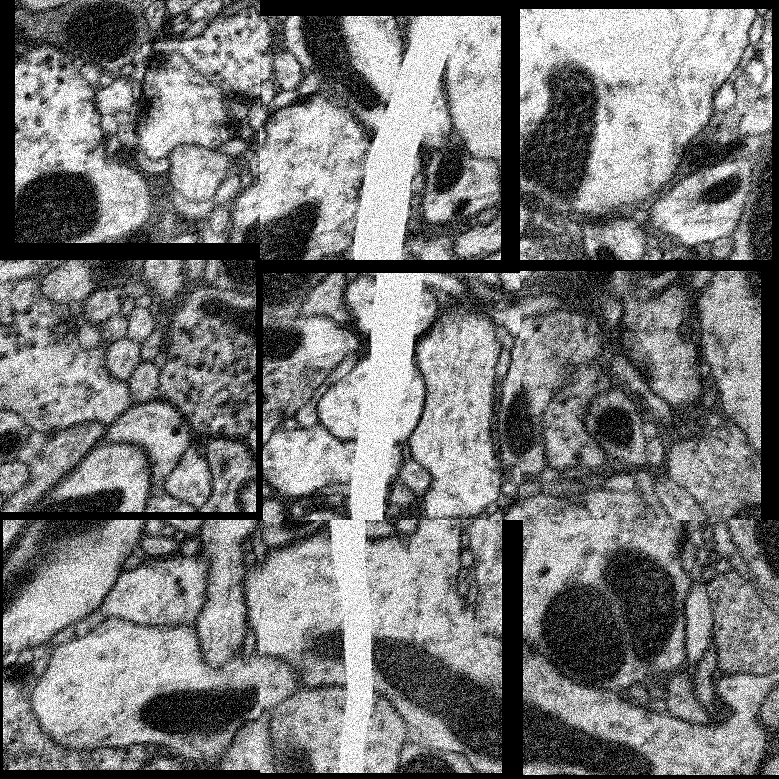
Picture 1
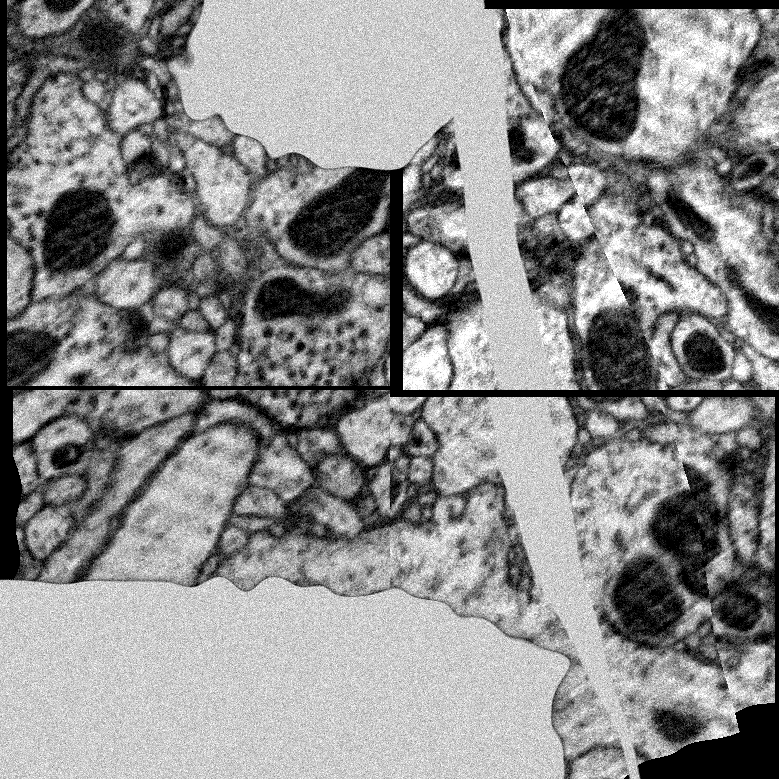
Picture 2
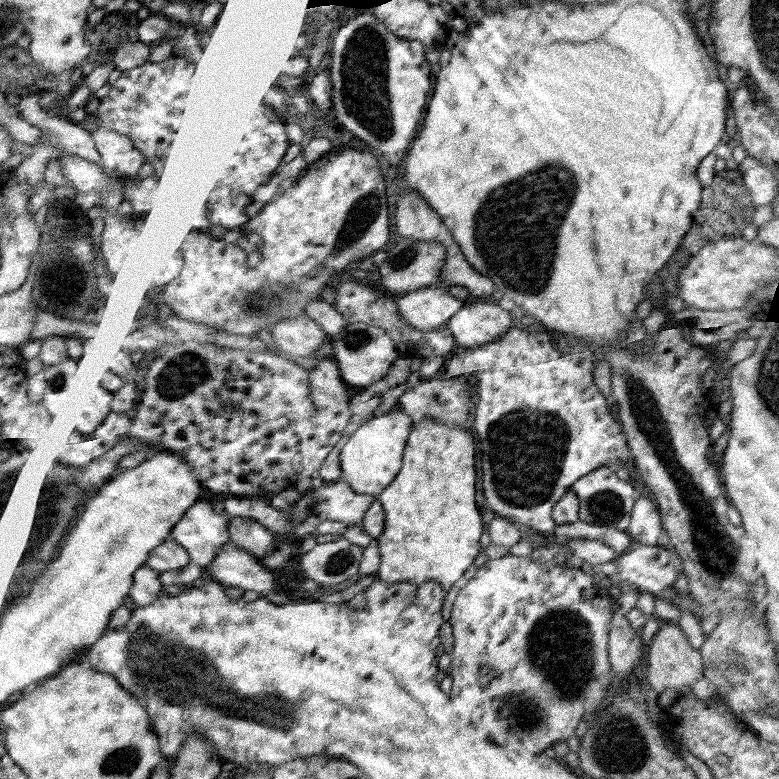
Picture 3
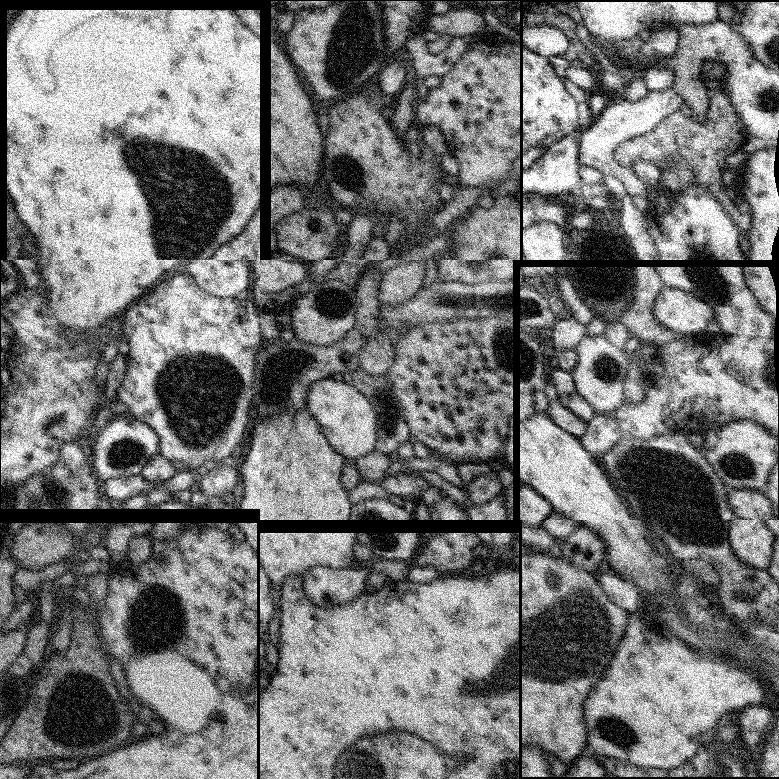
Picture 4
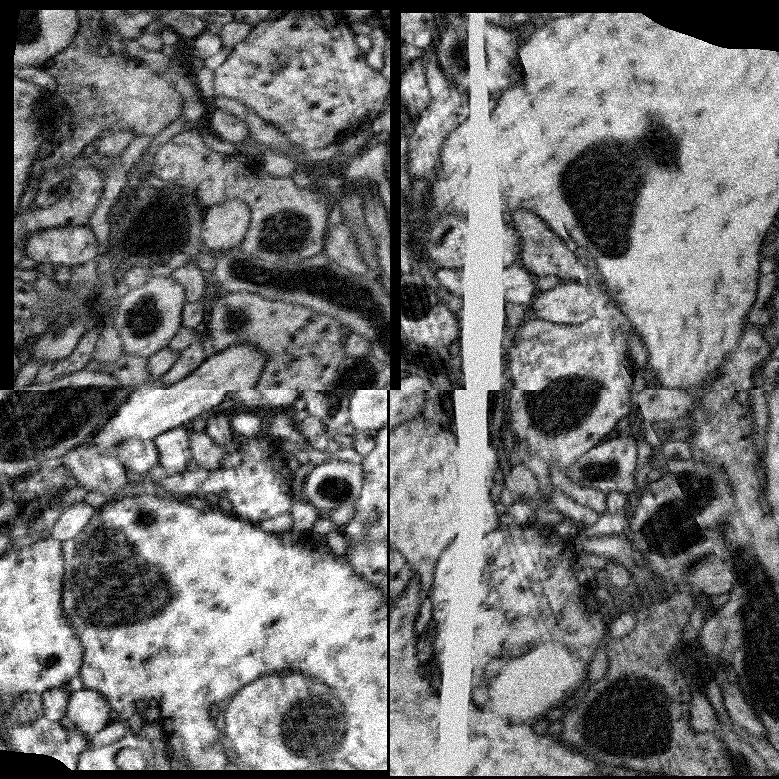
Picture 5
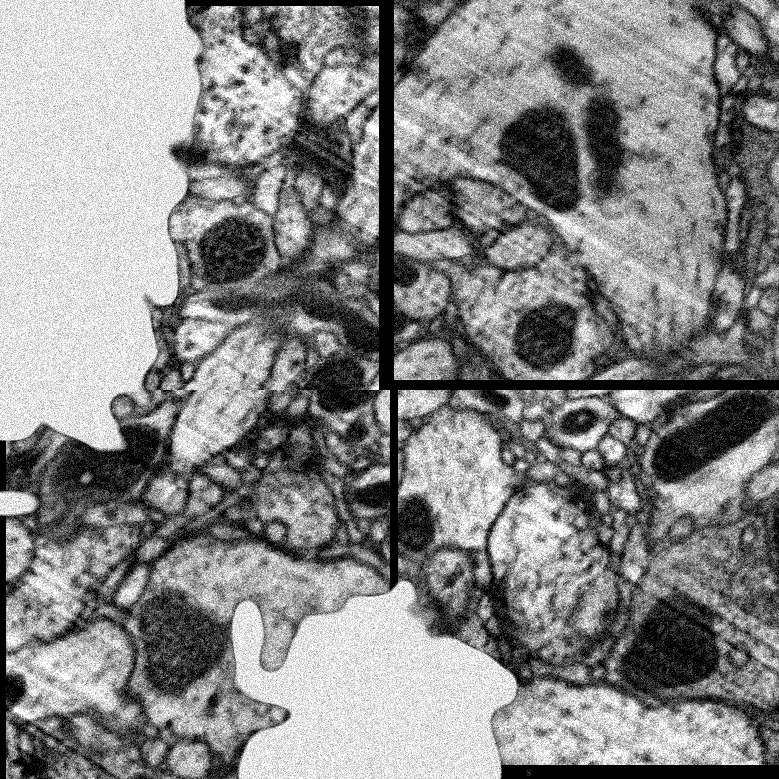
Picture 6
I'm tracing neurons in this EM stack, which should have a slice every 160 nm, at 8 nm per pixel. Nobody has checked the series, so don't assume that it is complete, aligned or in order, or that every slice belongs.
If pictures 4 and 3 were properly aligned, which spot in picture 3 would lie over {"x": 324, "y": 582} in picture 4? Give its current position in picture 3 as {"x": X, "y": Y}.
{"x": 398, "y": 603}

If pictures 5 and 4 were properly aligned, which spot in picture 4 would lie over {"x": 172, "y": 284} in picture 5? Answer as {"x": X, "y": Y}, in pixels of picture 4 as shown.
{"x": 587, "y": 334}

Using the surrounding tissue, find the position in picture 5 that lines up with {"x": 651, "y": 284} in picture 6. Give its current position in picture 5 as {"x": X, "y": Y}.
{"x": 680, "y": 345}

